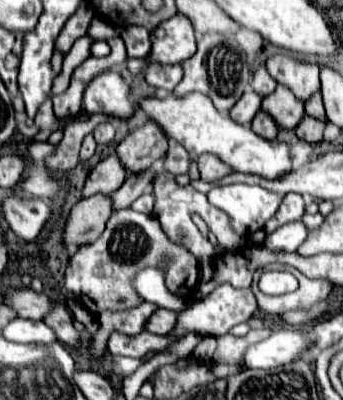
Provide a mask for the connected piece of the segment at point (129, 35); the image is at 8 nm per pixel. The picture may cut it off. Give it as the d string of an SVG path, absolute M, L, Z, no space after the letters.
M125 26L121 30L121 38L127 46L129 58L147 58L151 52L151 34L141 26Z

